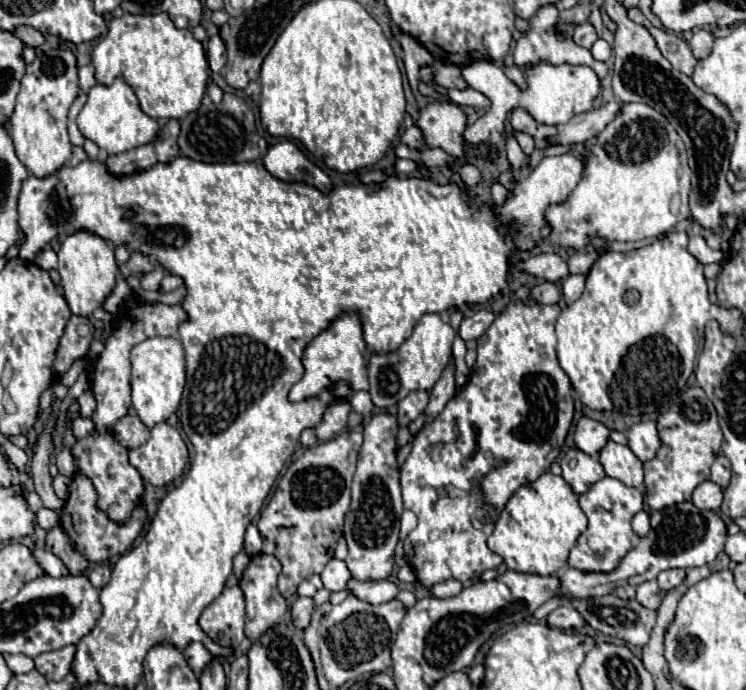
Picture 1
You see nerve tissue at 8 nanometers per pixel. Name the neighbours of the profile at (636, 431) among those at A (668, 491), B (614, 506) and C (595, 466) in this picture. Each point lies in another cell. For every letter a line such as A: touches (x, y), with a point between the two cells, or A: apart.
A: touches (658, 446)
B: apart
C: apart

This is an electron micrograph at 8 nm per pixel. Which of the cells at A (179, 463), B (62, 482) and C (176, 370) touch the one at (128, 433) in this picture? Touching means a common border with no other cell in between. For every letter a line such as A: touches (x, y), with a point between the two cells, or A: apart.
A: touches (143, 443)
B: apart
C: touches (142, 422)

